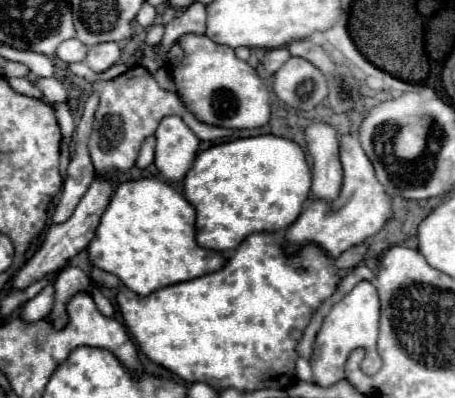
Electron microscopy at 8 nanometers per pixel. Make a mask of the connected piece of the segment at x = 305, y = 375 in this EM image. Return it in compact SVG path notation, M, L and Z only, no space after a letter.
M300 358L296 362L296 378L298 380L306 380L306 382L312 382L312 370L310 370L310 364L306 358Z

